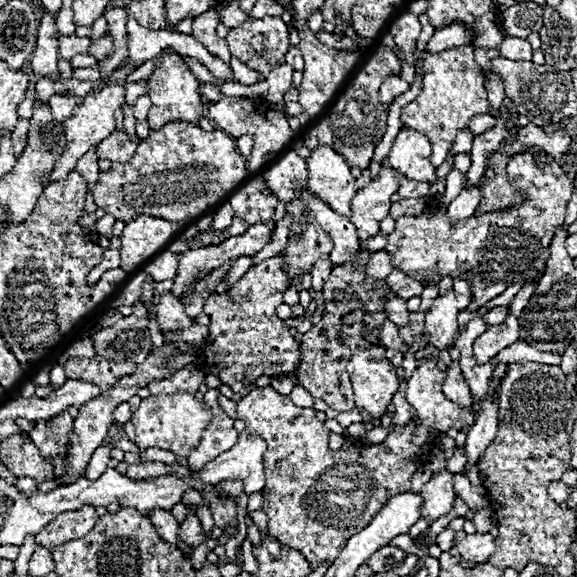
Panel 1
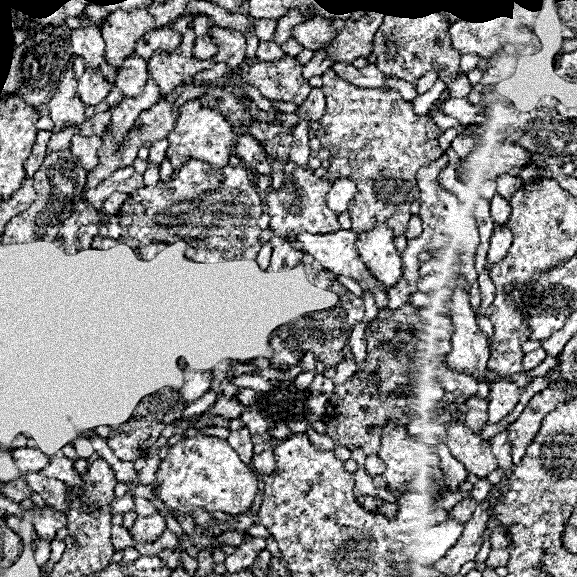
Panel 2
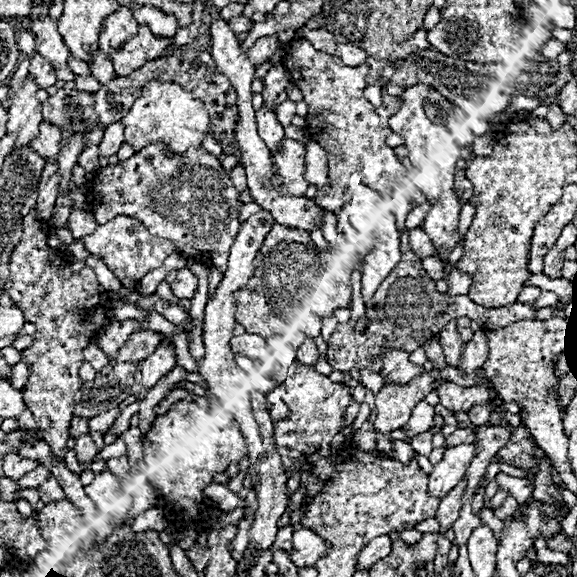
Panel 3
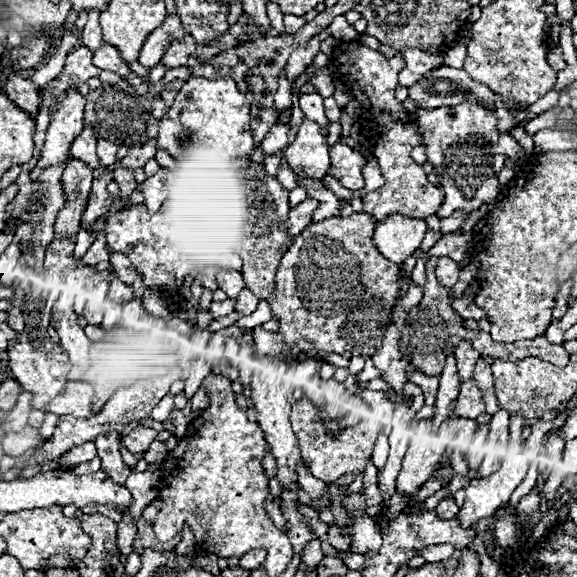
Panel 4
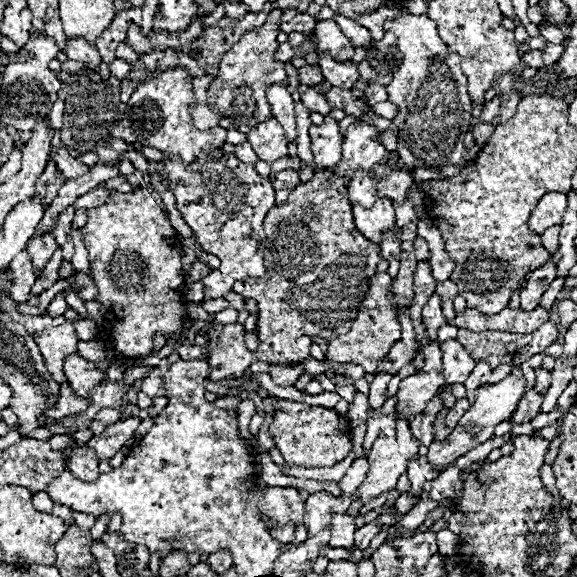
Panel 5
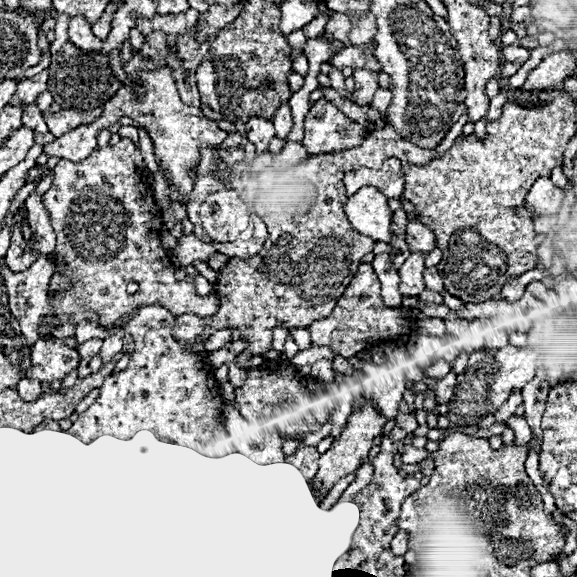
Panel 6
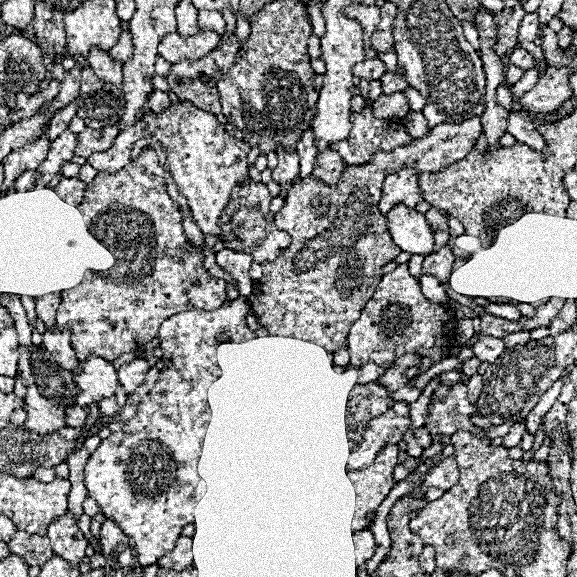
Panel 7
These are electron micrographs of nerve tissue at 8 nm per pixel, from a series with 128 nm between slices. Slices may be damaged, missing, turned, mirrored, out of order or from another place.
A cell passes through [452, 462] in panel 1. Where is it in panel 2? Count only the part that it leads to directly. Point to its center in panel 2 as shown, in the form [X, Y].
[479, 493]

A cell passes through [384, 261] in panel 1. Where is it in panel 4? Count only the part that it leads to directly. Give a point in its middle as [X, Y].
[448, 273]

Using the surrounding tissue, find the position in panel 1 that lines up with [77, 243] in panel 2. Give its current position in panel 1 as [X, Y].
[61, 215]

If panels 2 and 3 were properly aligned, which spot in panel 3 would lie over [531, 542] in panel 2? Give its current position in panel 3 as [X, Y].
[527, 483]

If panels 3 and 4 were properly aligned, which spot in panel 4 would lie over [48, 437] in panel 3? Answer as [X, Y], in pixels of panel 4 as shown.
[95, 434]

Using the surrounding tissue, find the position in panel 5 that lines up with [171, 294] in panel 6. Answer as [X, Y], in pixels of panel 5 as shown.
[203, 337]

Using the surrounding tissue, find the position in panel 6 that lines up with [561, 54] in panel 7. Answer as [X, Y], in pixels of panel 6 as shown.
[543, 56]

